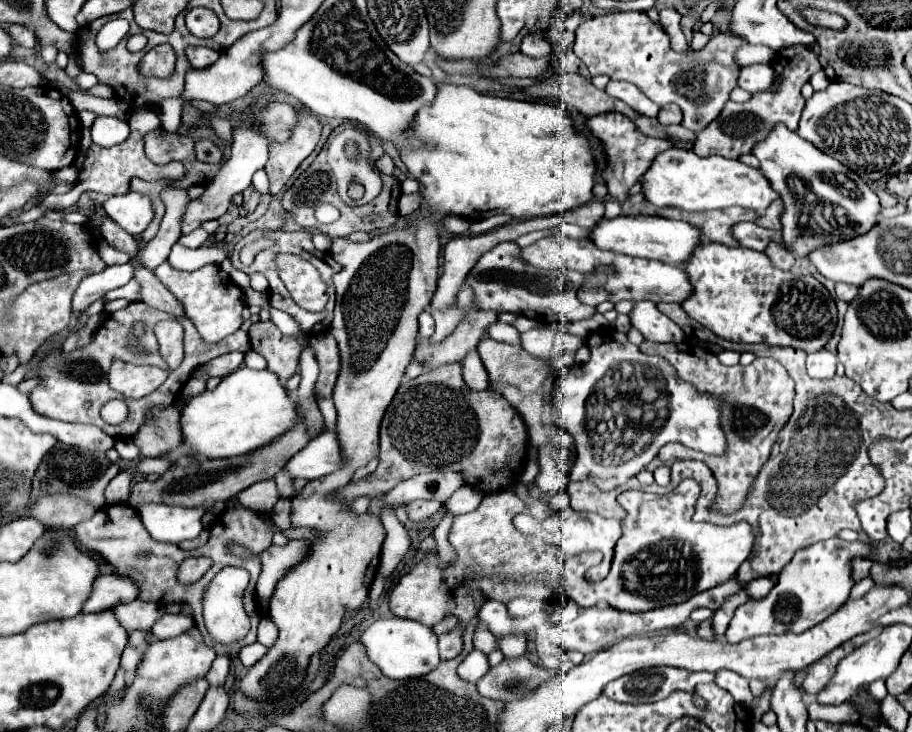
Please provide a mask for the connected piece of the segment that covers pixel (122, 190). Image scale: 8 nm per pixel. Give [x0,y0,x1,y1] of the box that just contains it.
[38,111,186,211]

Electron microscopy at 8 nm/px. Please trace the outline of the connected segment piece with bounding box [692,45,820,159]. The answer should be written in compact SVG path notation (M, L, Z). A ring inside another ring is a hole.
M794 45L794 47L780 49L770 65L774 69L774 81L772 81L770 89L752 93L752 97L746 103L728 101L726 107L722 109L722 113L706 129L702 129L696 135L692 149L700 157L722 155L728 159L738 159L740 155L750 153L752 145L756 145L756 141L760 141L760 137L766 137L768 129L772 129L772 125L784 123L784 125L788 125L788 129L798 129L800 113L804 109L804 99L800 95L800 89L812 77L812 73L816 73L820 69L818 55L806 45Z

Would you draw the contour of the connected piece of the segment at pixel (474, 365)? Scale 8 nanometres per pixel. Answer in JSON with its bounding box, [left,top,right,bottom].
[460,349,488,391]

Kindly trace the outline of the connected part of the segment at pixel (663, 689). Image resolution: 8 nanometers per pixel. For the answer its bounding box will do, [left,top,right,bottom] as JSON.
[604,669,712,703]

